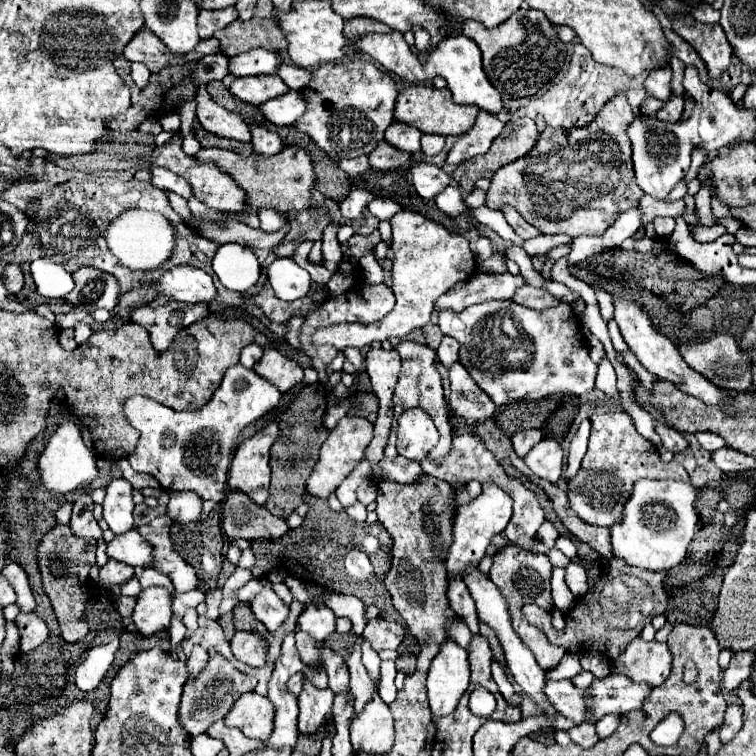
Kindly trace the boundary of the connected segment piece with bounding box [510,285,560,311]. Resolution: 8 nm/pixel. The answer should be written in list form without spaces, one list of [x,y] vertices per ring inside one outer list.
[[[522,285],[520,289],[516,289],[516,293],[512,295],[514,303],[518,305],[524,305],[524,307],[532,307],[536,311],[542,311],[546,307],[552,307],[552,305],[560,305],[560,301],[556,301],[548,291],[544,289],[536,289],[536,287],[530,287],[530,285]]]

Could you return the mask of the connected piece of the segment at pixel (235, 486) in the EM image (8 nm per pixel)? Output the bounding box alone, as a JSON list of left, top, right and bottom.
[228,423,278,505]

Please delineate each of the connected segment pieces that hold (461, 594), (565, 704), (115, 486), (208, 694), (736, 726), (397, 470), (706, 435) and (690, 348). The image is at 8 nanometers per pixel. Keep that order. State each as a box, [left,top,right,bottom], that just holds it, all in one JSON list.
[[448,577,480,635],[544,679,588,723],[104,477,134,535],[180,651,256,737],[718,705,742,743],[380,431,424,483],[696,432,726,453],[680,335,752,393]]

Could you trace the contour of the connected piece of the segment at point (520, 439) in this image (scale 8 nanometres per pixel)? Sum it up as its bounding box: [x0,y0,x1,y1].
[512,429,542,457]

